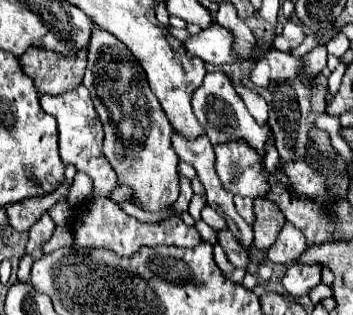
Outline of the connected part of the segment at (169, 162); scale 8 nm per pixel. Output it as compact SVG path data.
M92 29L88 45L88 67L84 81L90 99L104 123L104 155L118 173L120 185L134 189L146 211L168 209L178 199L178 155L172 149L168 123L158 99L154 97L144 69L130 49L104 29Z

